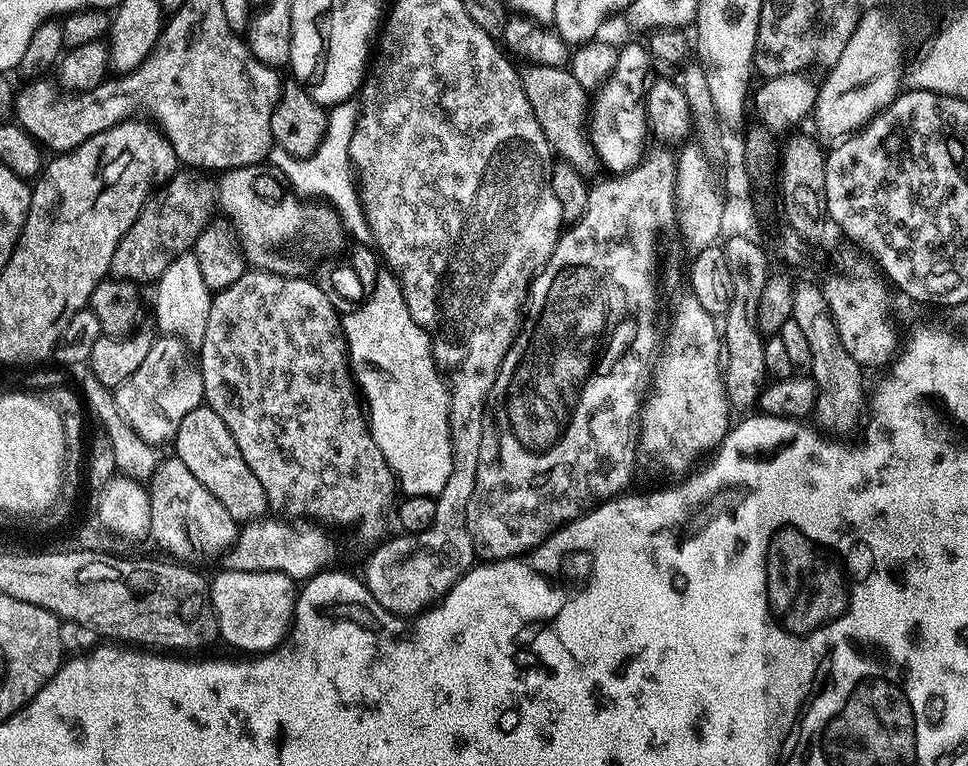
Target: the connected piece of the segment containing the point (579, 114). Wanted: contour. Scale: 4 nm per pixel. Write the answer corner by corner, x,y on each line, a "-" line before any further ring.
524,62
518,71
522,90
526,90
526,102
530,102
530,110
534,110
534,118
538,118
538,126
542,126
542,134
546,134
553,153
570,162
585,178
595,177
596,168
599,169
601,163
587,138
586,111
590,98
585,88
578,86
568,68

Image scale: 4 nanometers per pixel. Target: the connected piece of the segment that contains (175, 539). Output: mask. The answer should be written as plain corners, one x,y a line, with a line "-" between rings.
175,458
161,459
146,487
150,498
151,539
156,539
166,551
174,555
171,557
182,562
196,562
192,560
199,556
219,557
232,547
238,535
238,521
226,514
226,506
222,506
222,502
218,502
218,498
214,498
214,494
210,494
210,490
206,490
206,486
202,486
202,482
198,482
190,470
186,470
182,461

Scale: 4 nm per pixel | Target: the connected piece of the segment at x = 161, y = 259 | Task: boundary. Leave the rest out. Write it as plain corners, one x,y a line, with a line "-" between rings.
180,170
148,199
114,250
110,272
115,279
131,280
140,286
147,280
156,282
174,258
195,249
198,234
218,212
218,184
211,178
204,170

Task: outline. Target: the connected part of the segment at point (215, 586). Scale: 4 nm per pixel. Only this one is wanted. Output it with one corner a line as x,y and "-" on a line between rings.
220,570
210,580
210,599
216,621
220,627
219,639
232,648
241,648
244,654
263,654
277,648
284,642
288,629
292,627
292,615
296,609
298,595
297,581
281,572
229,572

